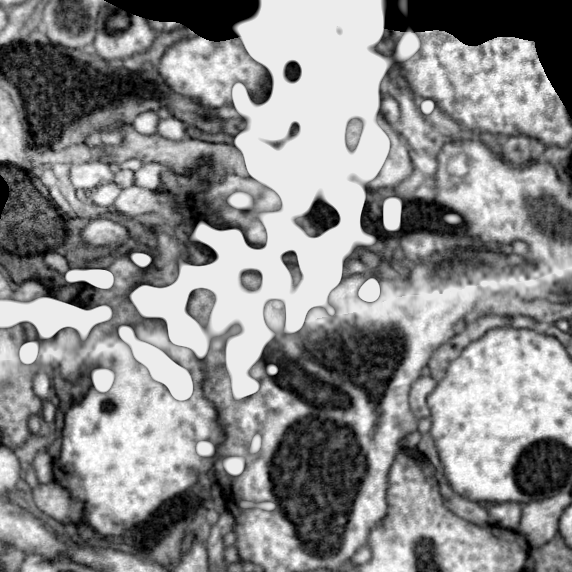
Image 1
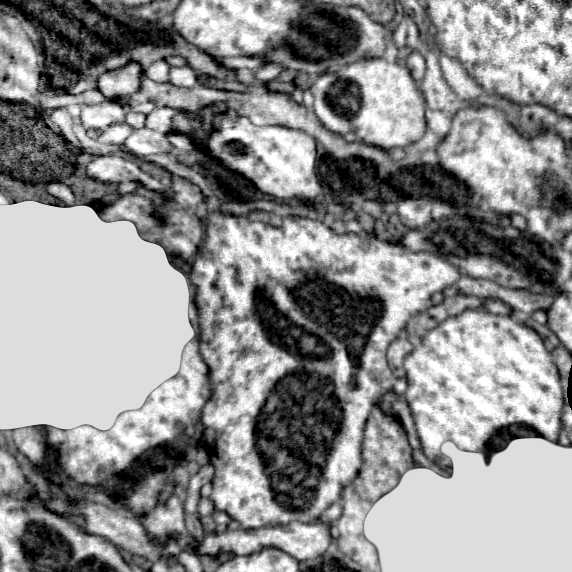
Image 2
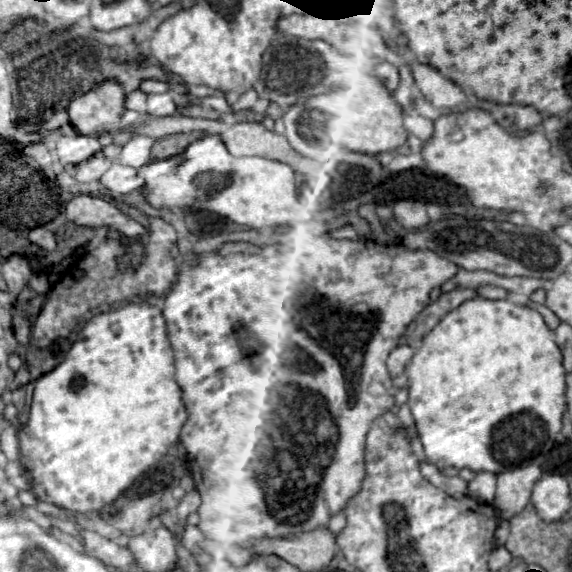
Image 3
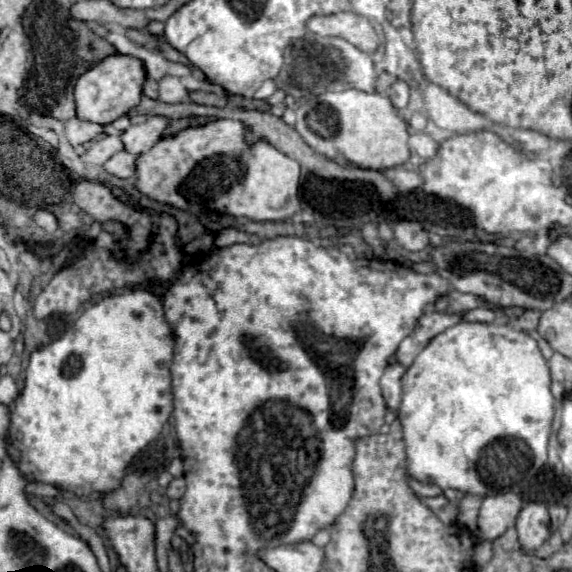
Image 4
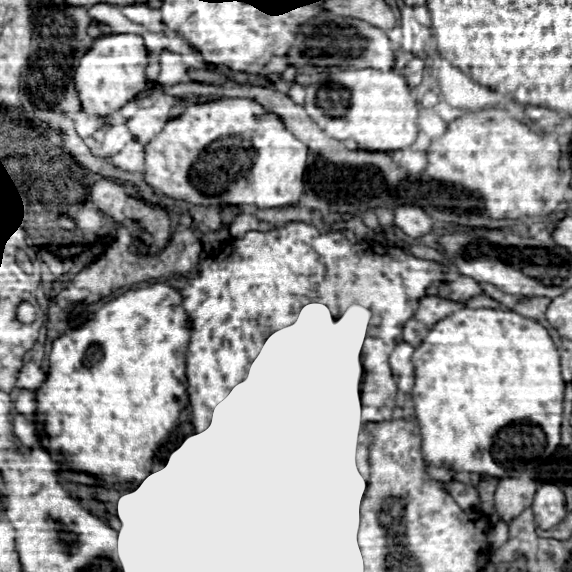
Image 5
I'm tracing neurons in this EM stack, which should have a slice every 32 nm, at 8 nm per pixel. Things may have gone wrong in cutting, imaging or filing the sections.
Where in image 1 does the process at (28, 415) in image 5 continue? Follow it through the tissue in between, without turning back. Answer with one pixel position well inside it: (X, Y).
(45, 464)

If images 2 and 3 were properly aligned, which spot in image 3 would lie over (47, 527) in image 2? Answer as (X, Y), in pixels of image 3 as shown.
(42, 551)

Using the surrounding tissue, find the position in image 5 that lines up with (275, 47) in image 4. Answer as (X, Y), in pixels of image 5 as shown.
(281, 25)

